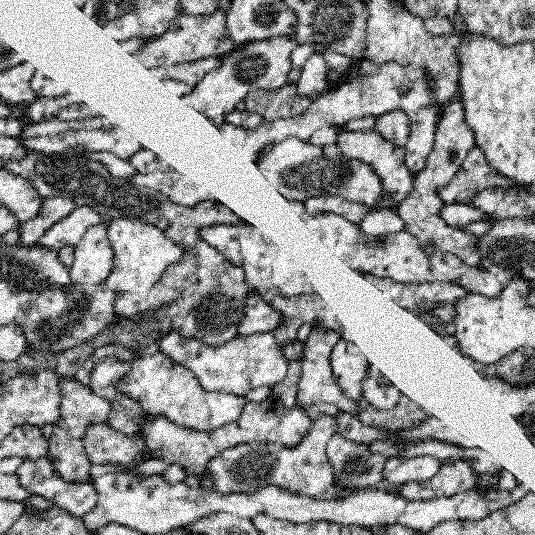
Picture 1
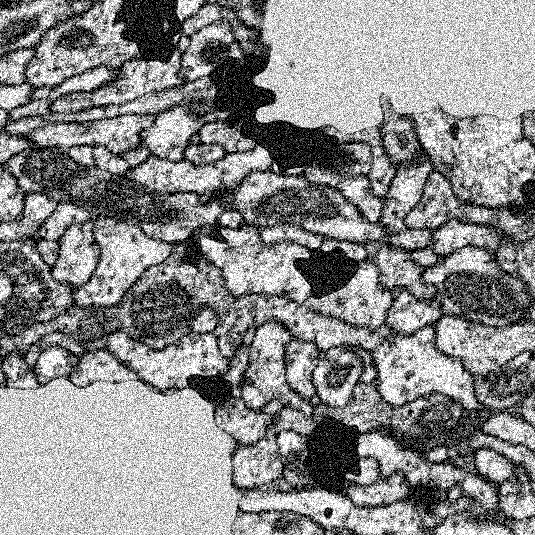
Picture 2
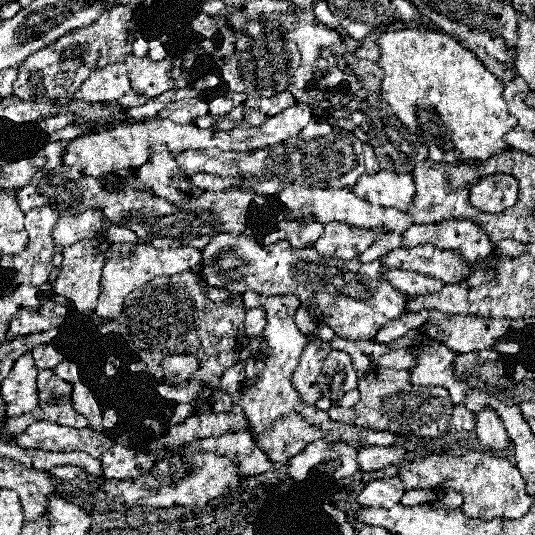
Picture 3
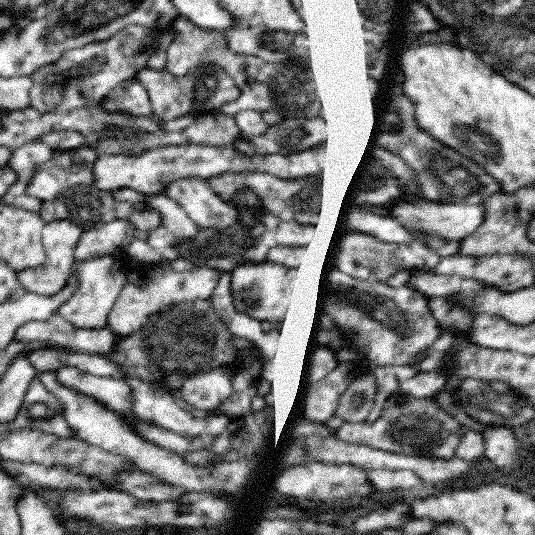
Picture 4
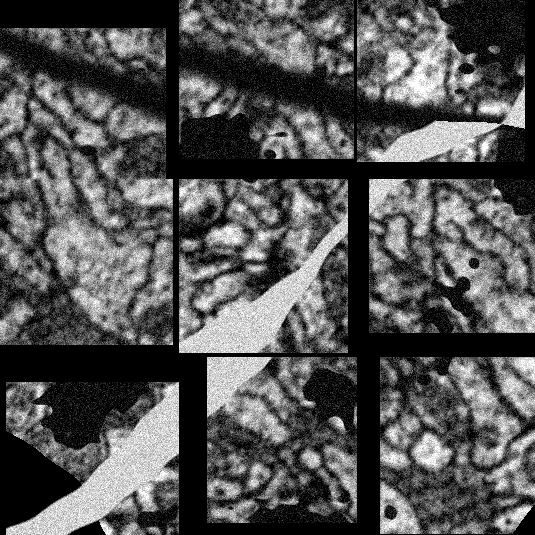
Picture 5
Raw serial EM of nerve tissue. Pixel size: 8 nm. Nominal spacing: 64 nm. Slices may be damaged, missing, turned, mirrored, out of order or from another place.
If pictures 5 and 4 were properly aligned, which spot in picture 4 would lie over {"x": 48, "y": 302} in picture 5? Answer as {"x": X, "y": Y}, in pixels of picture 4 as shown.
{"x": 210, "y": 525}

